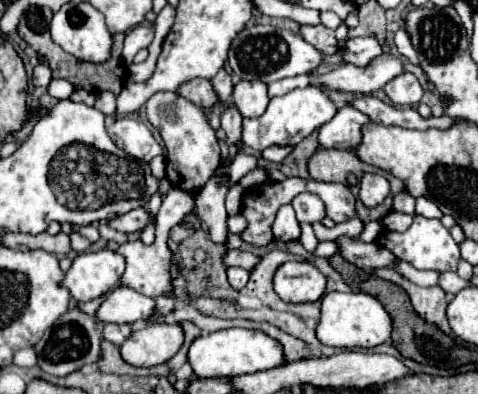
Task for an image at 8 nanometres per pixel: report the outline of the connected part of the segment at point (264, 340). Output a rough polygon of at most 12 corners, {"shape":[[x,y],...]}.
{"shape":[[261,330],[199,336],[189,364],[199,378],[231,378],[285,364]]}

